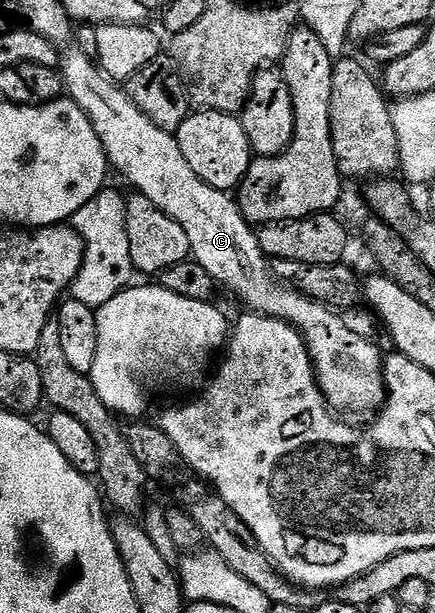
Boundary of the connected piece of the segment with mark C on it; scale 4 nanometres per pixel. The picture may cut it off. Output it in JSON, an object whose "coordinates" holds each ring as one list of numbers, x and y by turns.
{"coordinates":[[77,46,71,48,63,47,60,52,60,71,62,74,62,83,64,85,64,92,69,99,76,102,76,106,80,106,80,110,84,110,84,114,88,118,88,122,92,122,92,130,96,130,96,134,100,138,102,148,106,152,106,158,111,169,114,168,131,184,133,191,137,195,148,198,148,202,152,202,152,206,160,206,160,210,164,210,164,214,168,214,168,218,172,218,176,222,180,222,180,226,184,226,185,232,188,234,188,246,190,247,190,254,200,266,204,266,204,270,208,270,208,274,214,279,215,285,228,288,235,292,240,299,247,305,245,306,249,311,259,312,261,316,271,316,277,320,289,320,299,332,302,333,302,340,306,344,306,349,310,351,310,360,314,364,314,379,318,382,318,389,321,390,322,396,326,403,330,405,331,409,338,414,346,414,342,412,370,412,374,414,381,409,386,402,386,373,384,371,384,352,381,352,372,341,366,336,361,336,358,332,353,332,344,321,341,320,339,313,332,308,325,308,324,305,316,303,315,300,309,300,304,294,300,294,294,288,287,288,281,280,276,279,272,271,271,265,268,263,268,257,260,250,260,242,258,241,257,231,244,218,244,214,238,209,238,201,229,192,221,192,212,186,208,186,208,182,204,182,196,174,196,170,192,170,192,166,188,166,188,162,184,162,184,154,180,154,180,146,178,145,178,137,175,133,165,132,160,126,152,123,148,117,137,108,133,102,128,98,125,87,119,86,115,81,107,78,102,69,98,67,97,63,88,55,84,54,84,50]]}

